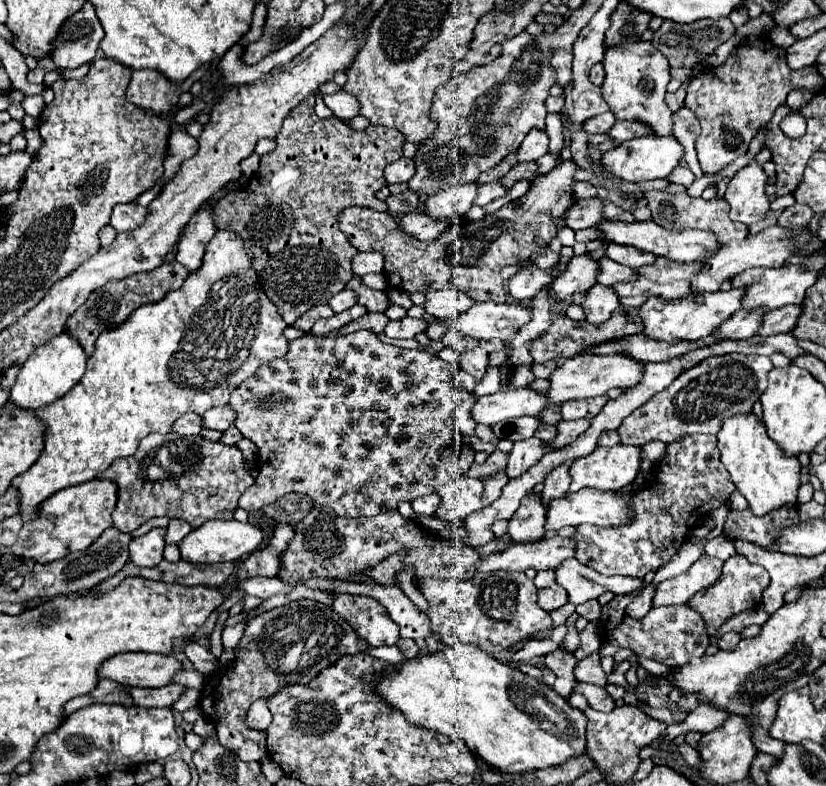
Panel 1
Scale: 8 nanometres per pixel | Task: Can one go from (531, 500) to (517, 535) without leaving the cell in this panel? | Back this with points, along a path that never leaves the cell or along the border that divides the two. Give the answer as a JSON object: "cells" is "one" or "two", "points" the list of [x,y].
{"cells":"one","points":[[536,521]]}

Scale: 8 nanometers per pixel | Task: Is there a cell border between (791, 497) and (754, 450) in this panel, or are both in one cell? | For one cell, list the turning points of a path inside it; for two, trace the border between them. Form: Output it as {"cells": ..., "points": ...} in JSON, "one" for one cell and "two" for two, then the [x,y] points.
{"cells":"one","points":[[750,476]]}

